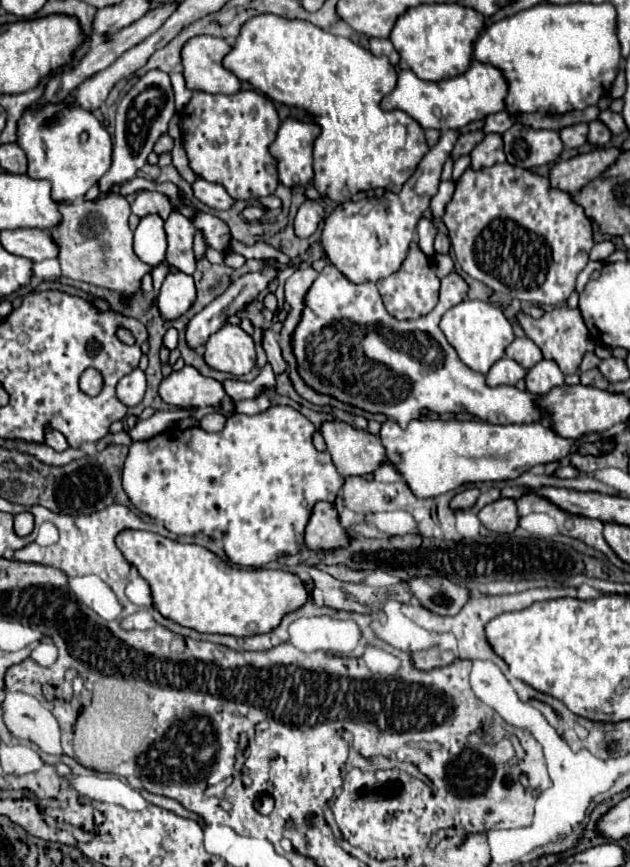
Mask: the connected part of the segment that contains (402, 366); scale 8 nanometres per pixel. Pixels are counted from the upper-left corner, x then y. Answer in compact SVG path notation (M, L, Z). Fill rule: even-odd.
M327 265L319 273L315 283L311 285L305 297L301 323L297 325L293 333L293 353L297 357L299 375L315 391L333 395L343 403L349 403L353 407L359 407L371 413L385 413L387 417L395 419L401 427L407 427L409 421L419 419L421 409L429 409L435 413L471 413L495 425L533 423L533 421L543 419L545 411L535 405L535 395L529 395L527 391L519 391L517 387L509 387L509 385L489 387L485 383L485 375L463 365L455 349L447 343L443 331L439 329L439 321L447 309L455 307L457 303L465 299L467 291L469 291L469 285L465 283L465 279L457 271L453 271L441 279L439 303L435 305L431 315L423 315L413 321L399 321L393 315L389 315L387 309L383 307L381 295L375 283L367 281L367 283L355 285L347 277L343 277L333 265ZM337 341L345 341L343 351L337 351ZM381 363L387 365L393 373L407 377L407 379L401 379L401 381L407 381L407 391L381 391Z

